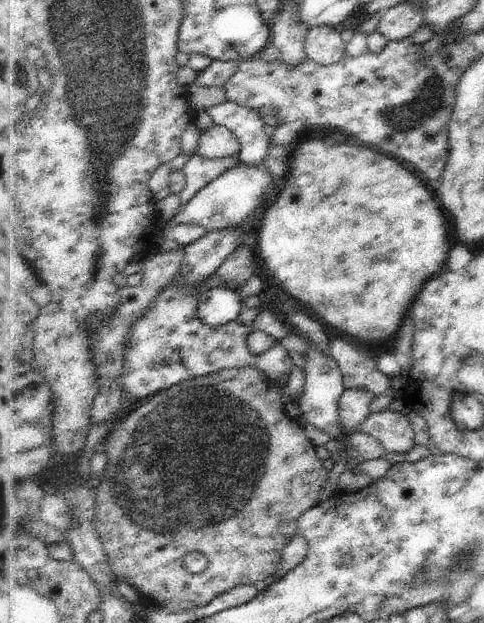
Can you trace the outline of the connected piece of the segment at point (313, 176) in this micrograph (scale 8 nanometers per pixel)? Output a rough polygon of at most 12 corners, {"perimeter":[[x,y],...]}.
{"perimeter":[[295,144],[257,233],[323,323],[397,336],[451,227],[406,163]]}

